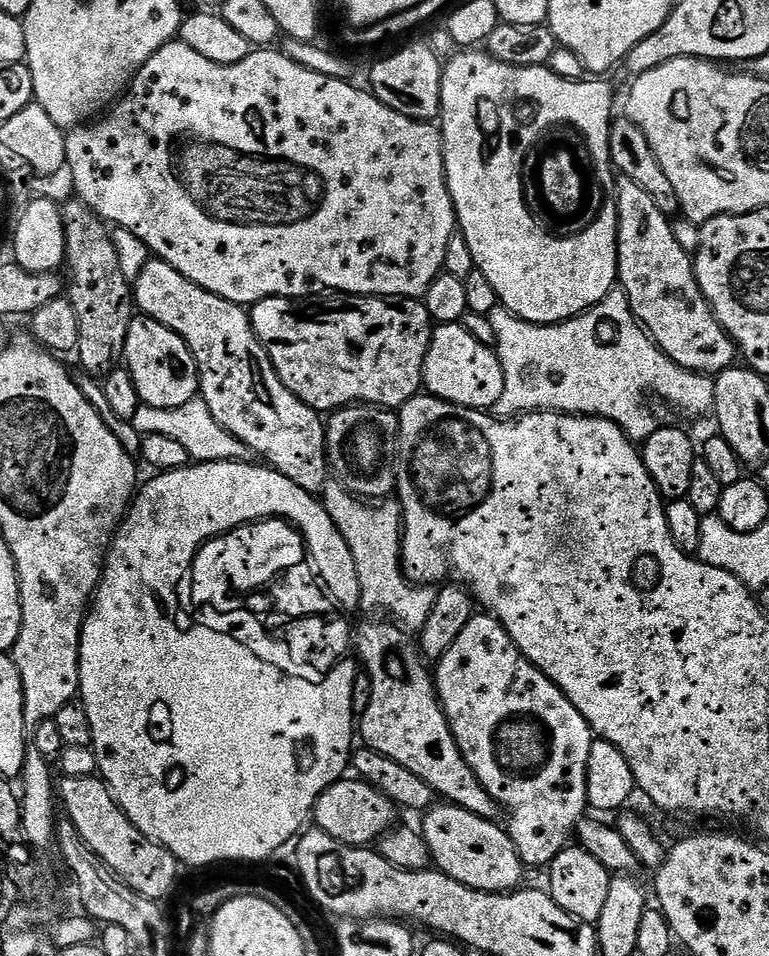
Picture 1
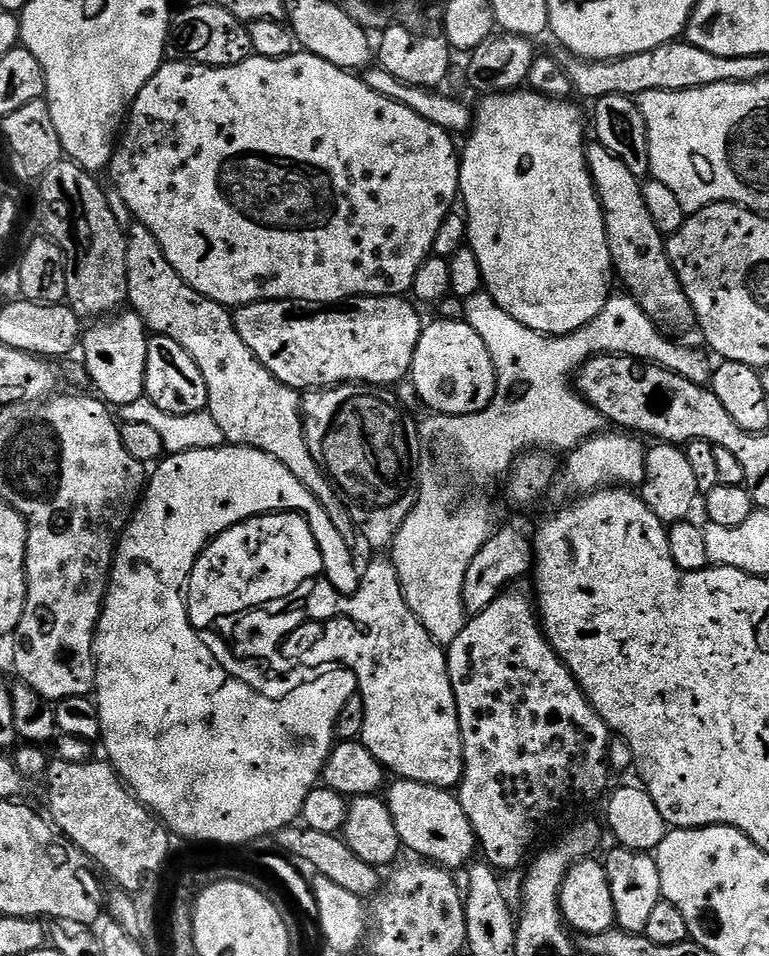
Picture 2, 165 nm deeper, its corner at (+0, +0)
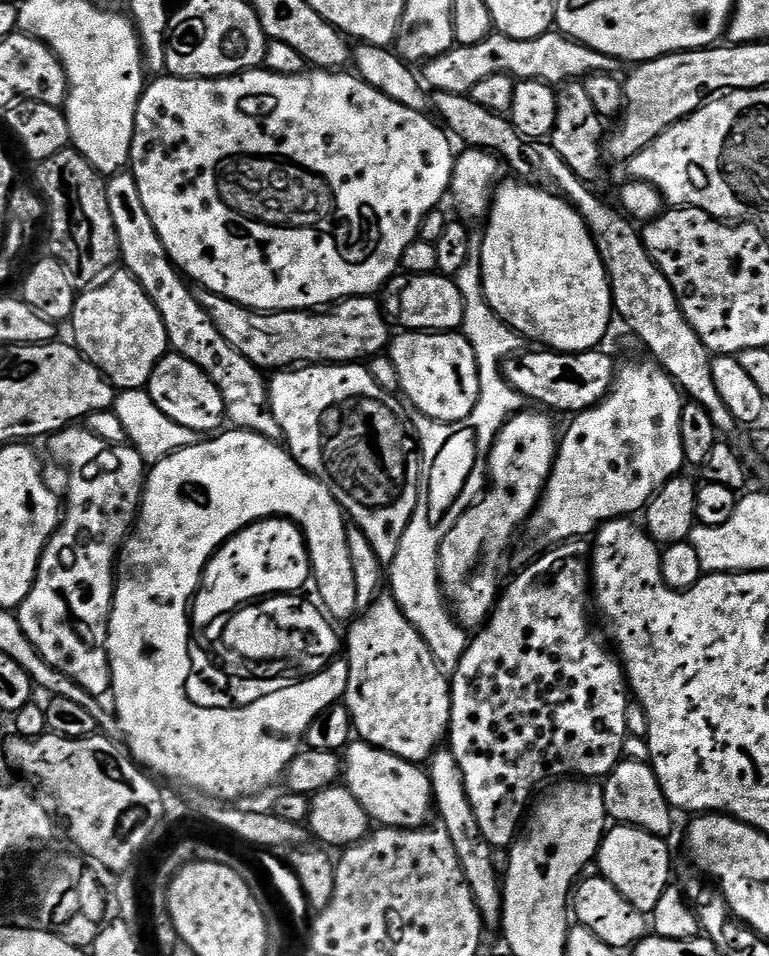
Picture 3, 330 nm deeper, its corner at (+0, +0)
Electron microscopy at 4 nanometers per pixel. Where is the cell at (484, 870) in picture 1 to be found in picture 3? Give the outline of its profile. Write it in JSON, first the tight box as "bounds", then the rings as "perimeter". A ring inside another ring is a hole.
{"bounds":[342,739,434,828],"perimeter":[[[357,739],[342,753],[342,780],[362,802],[369,821],[385,828],[422,828],[434,816],[432,780],[419,764],[398,758],[386,750],[378,750],[364,740]]]}

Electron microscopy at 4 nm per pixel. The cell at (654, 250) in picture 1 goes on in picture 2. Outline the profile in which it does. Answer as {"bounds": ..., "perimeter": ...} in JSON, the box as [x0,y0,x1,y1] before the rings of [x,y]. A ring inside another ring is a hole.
{"bounds":[584,142,696,328],"perimeter":[[[592,142],[587,145],[584,153],[588,163],[588,173],[596,187],[596,196],[600,199],[600,208],[604,212],[604,225],[608,235],[608,249],[612,255],[612,266],[615,275],[620,276],[620,280],[625,284],[627,295],[633,296],[642,306],[644,313],[658,326],[668,328],[692,328],[696,322],[696,315],[690,306],[690,300],[682,290],[678,282],[678,274],[668,257],[668,246],[665,233],[660,233],[660,228],[656,225],[656,220],[652,217],[652,212],[648,209],[648,200],[644,197],[644,192],[640,189],[641,177],[630,174],[606,146],[599,142]]]}

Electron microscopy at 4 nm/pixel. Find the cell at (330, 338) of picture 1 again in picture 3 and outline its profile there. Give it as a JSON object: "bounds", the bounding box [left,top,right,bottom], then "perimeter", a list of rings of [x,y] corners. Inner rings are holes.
{"bounds":[195,288,390,370],"perimeter":[[[208,288],[195,289],[196,300],[204,307],[206,314],[218,326],[222,338],[241,352],[246,359],[261,370],[287,370],[293,366],[309,364],[350,364],[364,362],[374,356],[379,356],[389,347],[390,331],[388,320],[380,309],[380,304],[372,296],[352,296],[348,300],[339,301],[331,306],[307,312],[257,312],[244,308],[233,300],[222,298]]]}

